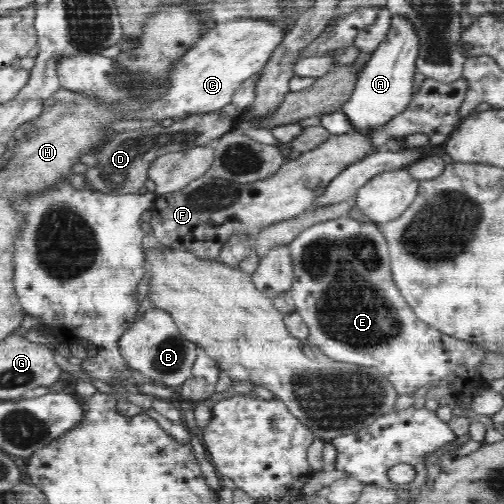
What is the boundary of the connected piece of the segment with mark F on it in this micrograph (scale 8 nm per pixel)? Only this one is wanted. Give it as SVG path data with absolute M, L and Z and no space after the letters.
M353 130L348 134L331 135L318 148L301 153L298 158L289 162L286 160L274 176L264 180L240 184L240 182L231 179L216 178L210 173L204 174L176 192L156 196L153 205L149 208L151 212L151 221L149 223L153 228L152 234L160 244L168 246L169 249L176 250L177 247L183 247L184 250L190 250L192 254L198 255L200 259L217 260L222 246L234 234L235 236L255 238L266 226L288 218L294 218L302 212L310 210L314 199L324 192L325 186L333 178L336 178L340 172L351 164L362 160L374 151L376 150L373 150L369 136L365 132Z

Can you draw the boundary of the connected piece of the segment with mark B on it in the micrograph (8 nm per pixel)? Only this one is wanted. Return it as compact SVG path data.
M148 310L120 338L118 348L128 367L164 386L176 390L191 376L196 363L198 347L180 333L170 314L164 310Z

